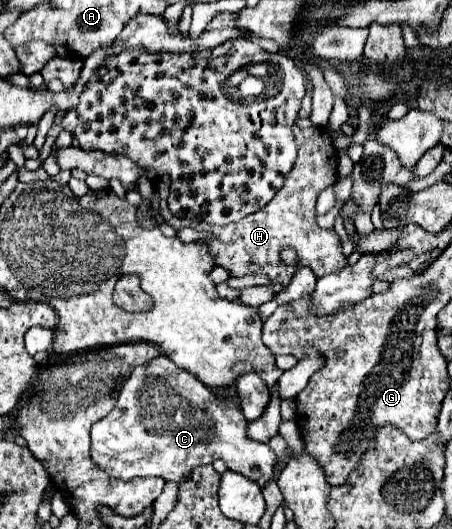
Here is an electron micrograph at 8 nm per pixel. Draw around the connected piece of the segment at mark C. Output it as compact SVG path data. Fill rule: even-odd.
M160 354L148 364L136 366L118 396L116 408L92 426L92 462L118 480L160 476L184 482L198 466L224 460L234 472L244 474L264 488L274 480L278 458L274 450L246 436L246 418L240 408L218 398L194 374Z

